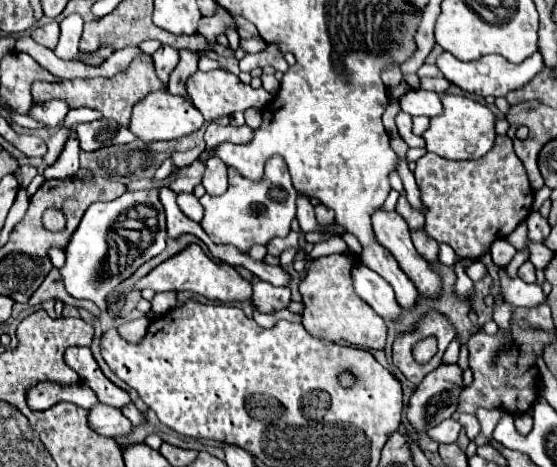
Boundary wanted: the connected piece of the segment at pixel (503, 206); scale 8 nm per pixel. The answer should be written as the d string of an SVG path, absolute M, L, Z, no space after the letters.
M498 135L492 151L478 161L448 161L426 153L416 161L414 177L424 205L426 233L438 243L448 243L460 259L480 259L494 241L510 235L530 215L534 193L506 135Z

